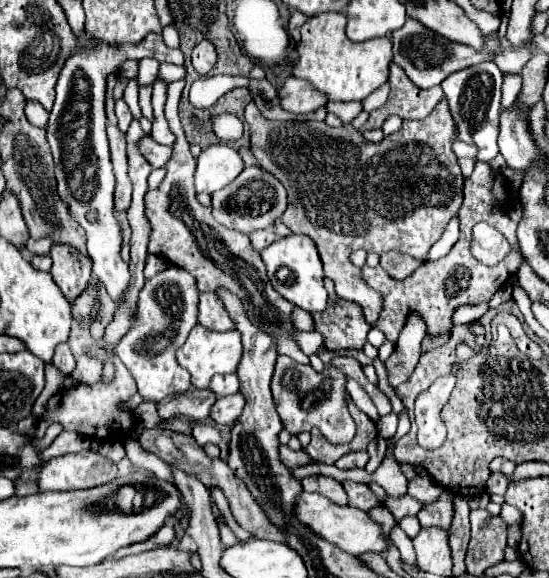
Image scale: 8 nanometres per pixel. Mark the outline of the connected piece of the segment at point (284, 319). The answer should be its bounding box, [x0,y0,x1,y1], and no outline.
[146,82,308,364]

